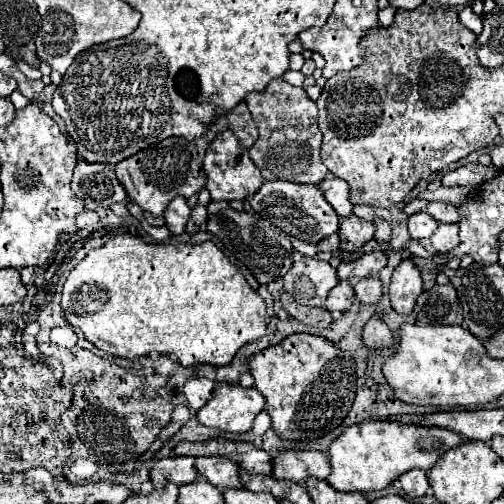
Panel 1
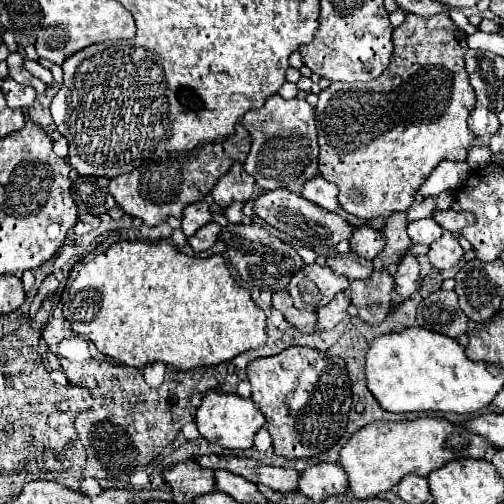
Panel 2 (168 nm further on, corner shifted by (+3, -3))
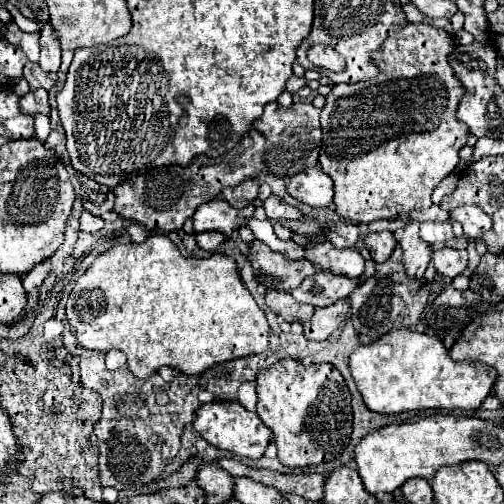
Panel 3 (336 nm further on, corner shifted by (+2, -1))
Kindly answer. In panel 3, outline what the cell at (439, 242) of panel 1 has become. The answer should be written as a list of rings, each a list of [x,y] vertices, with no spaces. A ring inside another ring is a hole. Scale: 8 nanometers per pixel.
[[[438,249],[432,255],[432,263],[436,267],[436,271],[444,277],[458,277],[466,265],[468,265],[468,253],[466,251],[456,251],[456,249]]]

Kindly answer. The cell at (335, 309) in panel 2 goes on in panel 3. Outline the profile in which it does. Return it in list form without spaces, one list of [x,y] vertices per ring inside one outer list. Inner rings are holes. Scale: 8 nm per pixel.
[[[340,299],[334,305],[316,309],[314,317],[308,323],[304,323],[304,337],[310,339],[310,341],[328,339],[328,335],[334,329],[338,329],[338,325],[346,319],[348,311],[350,311],[350,303],[346,299]]]

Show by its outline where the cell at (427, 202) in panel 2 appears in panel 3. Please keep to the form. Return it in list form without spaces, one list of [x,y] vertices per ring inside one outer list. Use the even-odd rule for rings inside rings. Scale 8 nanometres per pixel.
[[[410,221],[406,225],[406,229],[402,231],[400,247],[404,251],[402,263],[406,267],[406,273],[410,277],[422,279],[428,263],[432,261],[432,249],[430,249],[430,245],[426,241],[420,239],[420,235],[418,235],[418,223],[416,221]]]

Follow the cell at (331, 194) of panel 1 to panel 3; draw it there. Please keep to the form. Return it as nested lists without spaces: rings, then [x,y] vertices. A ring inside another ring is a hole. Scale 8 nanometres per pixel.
[[[316,165],[288,177],[286,193],[304,205],[320,209],[332,203],[334,197],[332,187],[334,187],[332,179],[322,171],[320,165]]]

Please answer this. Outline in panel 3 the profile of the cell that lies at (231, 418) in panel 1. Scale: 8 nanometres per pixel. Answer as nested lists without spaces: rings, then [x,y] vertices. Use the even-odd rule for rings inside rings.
[[[216,401],[216,403],[200,405],[200,409],[196,411],[196,419],[194,419],[194,431],[202,439],[206,439],[212,447],[226,449],[230,453],[250,457],[250,459],[260,459],[272,437],[270,429],[258,419],[258,415],[246,411],[236,401]]]

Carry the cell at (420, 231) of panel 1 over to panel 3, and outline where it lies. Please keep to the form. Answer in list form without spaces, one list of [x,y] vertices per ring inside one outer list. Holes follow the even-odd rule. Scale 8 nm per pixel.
[[[444,221],[444,223],[422,223],[420,225],[420,237],[426,243],[444,243],[444,241],[454,239],[454,233],[452,233],[452,227],[450,227],[450,221]]]

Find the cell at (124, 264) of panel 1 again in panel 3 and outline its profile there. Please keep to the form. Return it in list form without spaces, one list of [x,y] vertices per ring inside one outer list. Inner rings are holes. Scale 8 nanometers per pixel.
[[[152,235],[140,245],[116,245],[96,257],[76,281],[66,305],[68,323],[80,345],[102,353],[120,349],[128,359],[132,375],[138,379],[148,379],[160,367],[198,375],[216,363],[262,353],[268,347],[270,325],[264,311],[240,281],[236,261],[222,253],[214,253],[206,259],[184,257],[166,235]]]

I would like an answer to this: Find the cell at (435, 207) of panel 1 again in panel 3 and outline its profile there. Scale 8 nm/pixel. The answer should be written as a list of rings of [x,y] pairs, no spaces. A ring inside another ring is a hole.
[[[474,205],[454,209],[450,213],[450,219],[462,223],[464,235],[470,239],[480,239],[492,227],[492,219],[480,207],[474,207]]]

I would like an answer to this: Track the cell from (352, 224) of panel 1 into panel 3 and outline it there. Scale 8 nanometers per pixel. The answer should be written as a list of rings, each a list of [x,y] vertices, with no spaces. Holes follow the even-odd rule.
[[[390,231],[368,233],[368,235],[364,237],[364,243],[366,243],[366,249],[370,251],[370,255],[372,255],[372,259],[374,259],[376,263],[388,261],[390,255],[392,255],[392,251],[394,251],[394,247],[398,245],[394,233],[390,233]]]

